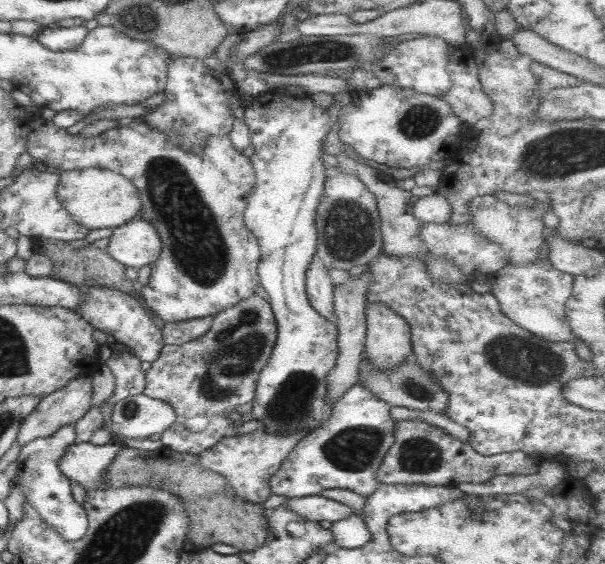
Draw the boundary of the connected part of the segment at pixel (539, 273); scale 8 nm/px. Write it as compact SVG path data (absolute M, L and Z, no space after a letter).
M537 258L526 266L507 263L495 274L495 280L490 278L490 293L495 296L500 312L508 320L542 340L570 343L578 358L584 361L589 359L589 348L572 334L563 315L564 303L571 296L572 275L553 269L546 258Z

